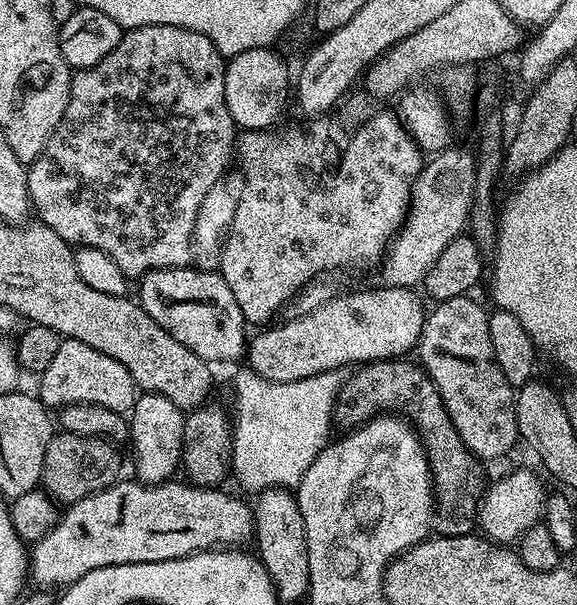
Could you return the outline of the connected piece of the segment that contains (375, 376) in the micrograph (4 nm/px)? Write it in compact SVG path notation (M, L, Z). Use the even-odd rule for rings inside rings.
M398 357L392 361L374 361L358 366L356 370L354 370L357 372L355 372L354 375L350 377L350 379L346 378L344 382L342 382L341 389L337 393L337 403L333 406L334 420L336 420L336 422L340 424L340 426L342 423L342 425L345 426L345 429L356 429L360 427L361 424L369 422L370 419L376 419L377 416L382 413L400 413L402 416L404 416L404 418L408 420L408 422L415 428L417 436L420 437L421 443L425 447L425 455L429 459L429 472L433 475L433 493L435 496L435 523L439 528L439 531L441 527L440 534L442 536L468 535L474 530L477 512L481 506L481 497L487 490L487 479L484 479L484 477L481 476L482 464L463 445L463 441L459 437L459 433L455 429L455 425L450 421L447 409L443 405L443 401L439 397L439 393L435 389L435 385L433 384L433 382L431 382L431 380L429 380L429 374L425 371L424 367L418 365L416 362L413 362L414 364L405 362L409 361L406 361L404 358Z

